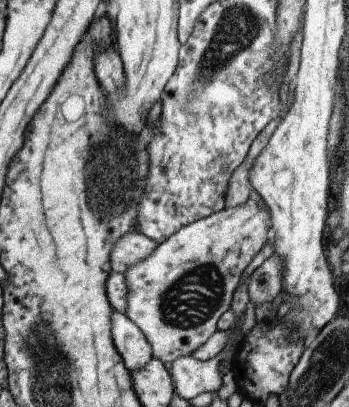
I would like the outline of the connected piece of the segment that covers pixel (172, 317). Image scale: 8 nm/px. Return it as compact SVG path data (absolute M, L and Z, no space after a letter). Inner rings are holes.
M251 199L239 206L236 207L226 207L222 211L213 213L208 217L199 219L186 227L182 227L180 231L176 231L172 237L168 237L164 243L159 243L158 247L146 257L146 259L142 259L142 261L138 261L136 265L132 265L126 273L123 273L124 279L126 279L126 287L128 287L128 299L126 299L126 317L142 333L144 337L150 342L153 358L160 360L163 364L171 361L174 363L176 359L182 357L190 357L200 345L204 345L214 333L216 333L218 323L218 319L222 316L224 311L228 311L231 308L231 299L233 297L233 293L236 287L240 283L240 279L242 277L242 273L244 269L248 267L252 259L256 257L256 254L262 249L265 245L266 241L271 237L272 232L272 215L270 215L270 209L266 207L266 203L264 207L259 207L256 202L253 202Z

